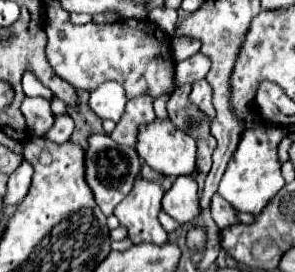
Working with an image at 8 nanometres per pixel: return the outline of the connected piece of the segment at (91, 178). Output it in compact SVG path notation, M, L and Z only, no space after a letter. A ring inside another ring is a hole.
M91 134L85 148L85 180L93 192L93 198L105 216L113 214L113 208L129 194L133 180L139 176L139 156L131 146L119 146L107 134Z

